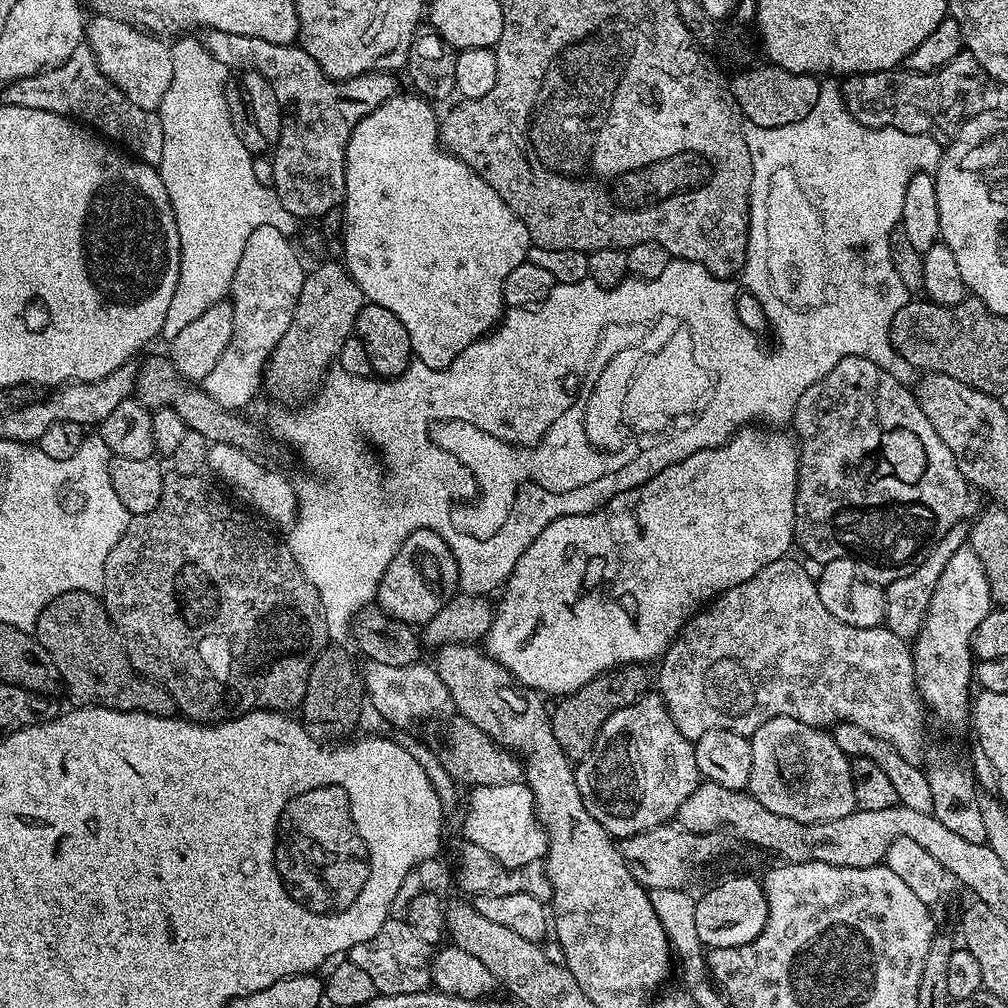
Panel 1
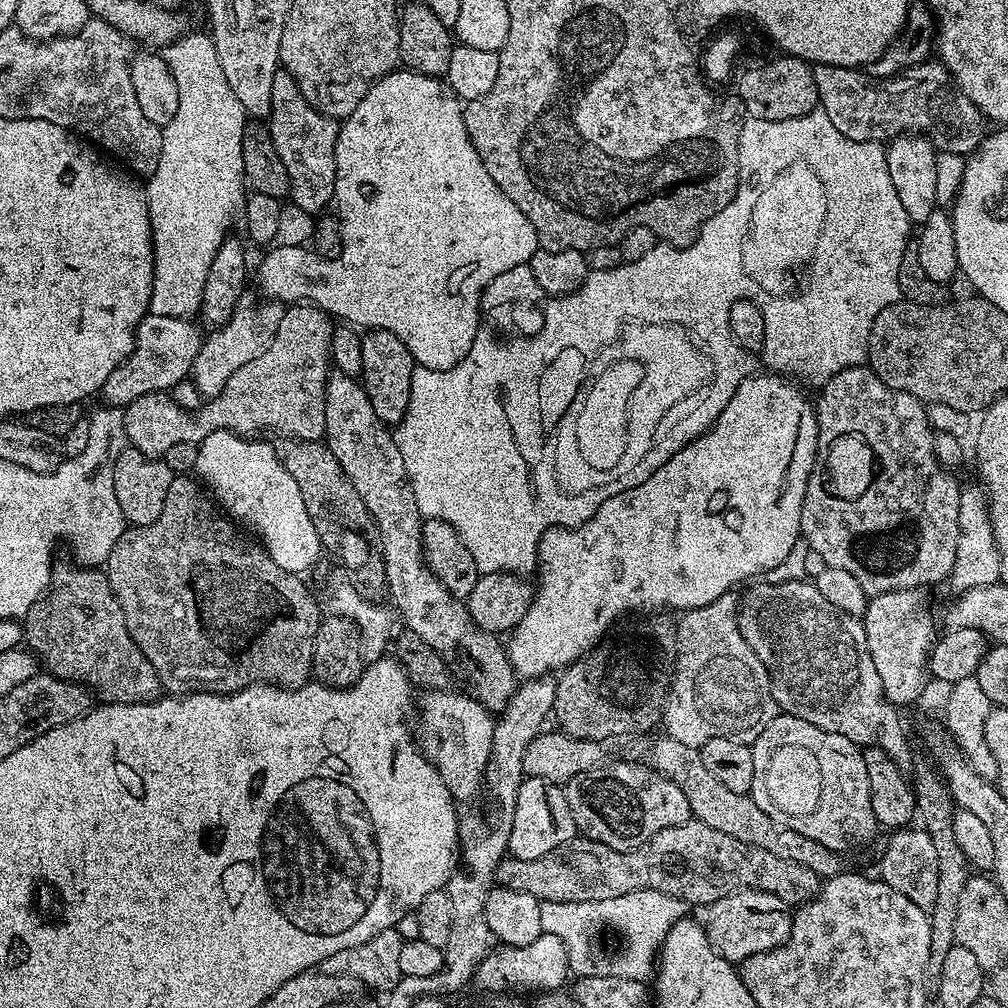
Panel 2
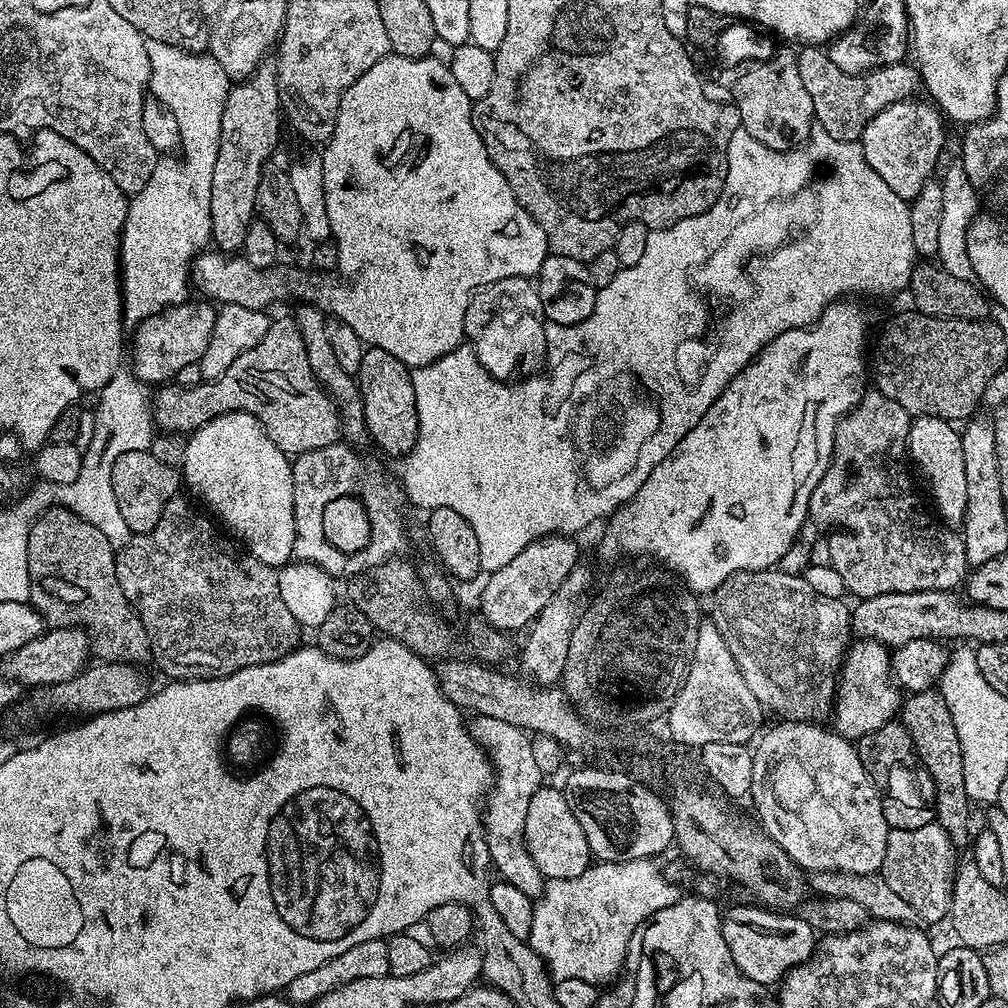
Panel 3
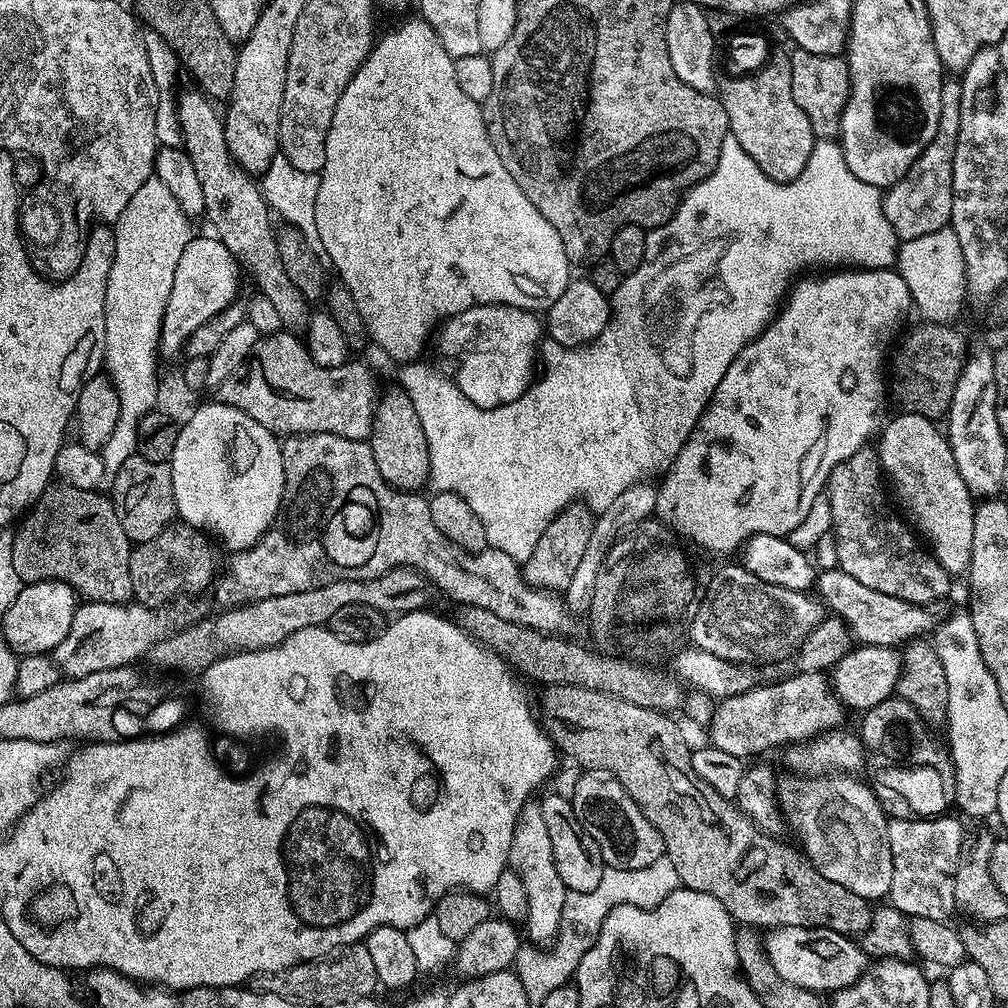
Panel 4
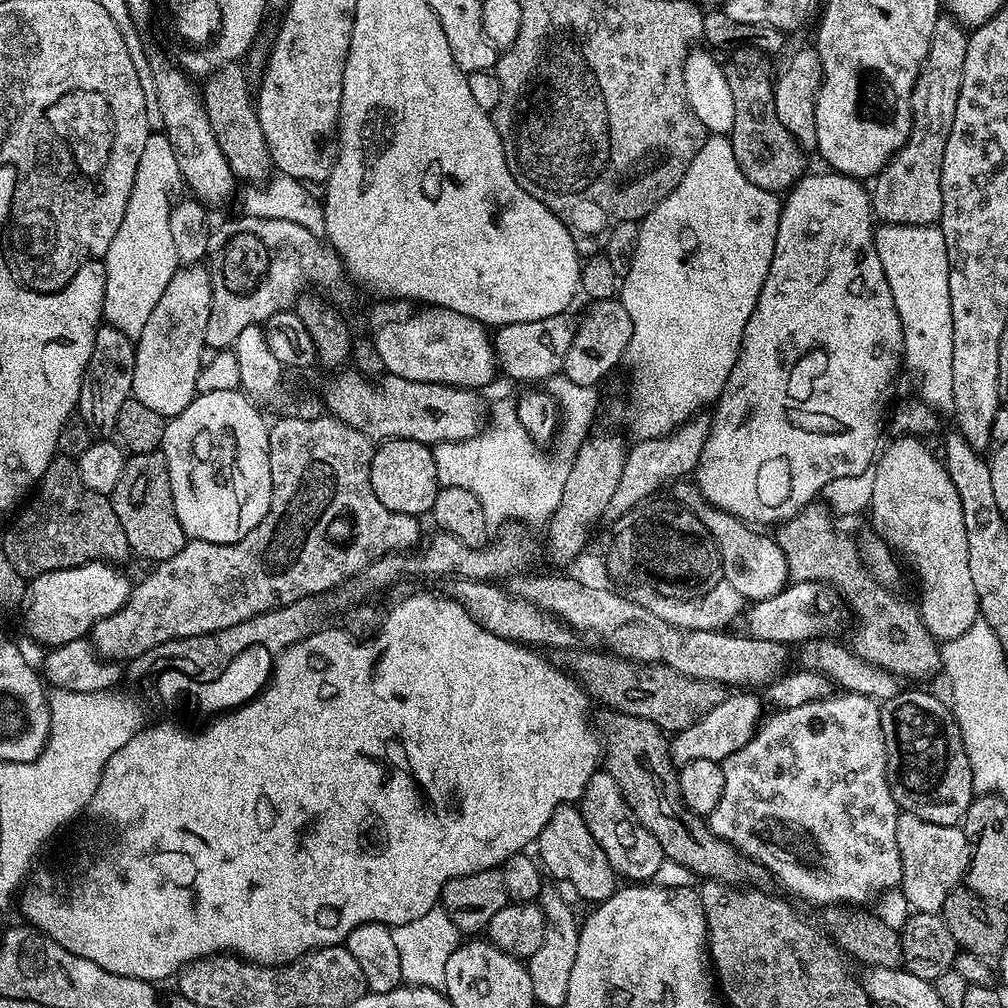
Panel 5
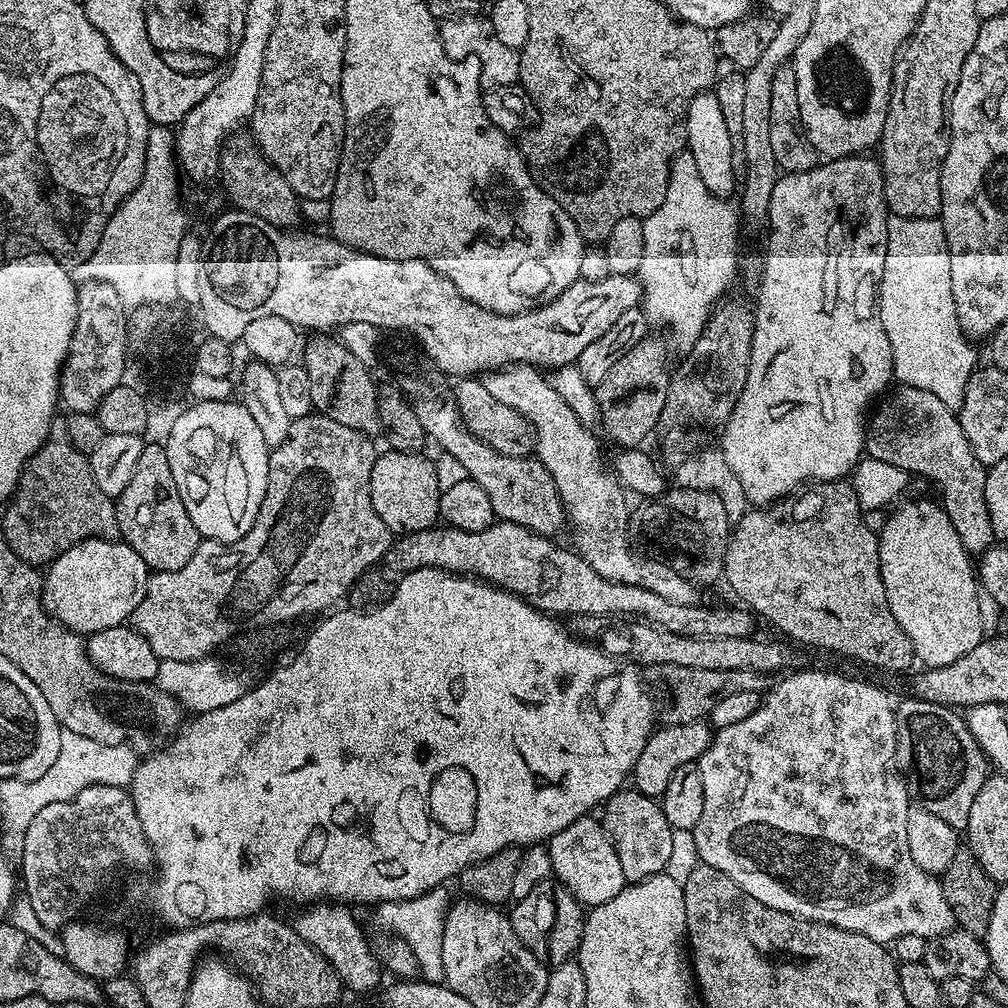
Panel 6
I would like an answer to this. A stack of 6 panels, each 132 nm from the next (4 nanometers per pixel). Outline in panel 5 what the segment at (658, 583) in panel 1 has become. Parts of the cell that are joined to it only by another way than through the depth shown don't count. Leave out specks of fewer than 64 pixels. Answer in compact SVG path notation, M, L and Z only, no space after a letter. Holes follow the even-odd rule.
M831 170L823 171L816 172L813 176L811 174L801 176L791 188L787 189L783 197L770 270L766 274L766 282L762 282L762 294L758 294L754 314L750 314L750 322L746 322L744 327L744 337L740 343L740 353L734 362L734 370L730 370L730 378L726 378L726 386L714 402L716 412L711 413L712 425L708 431L706 446L702 450L700 461L696 463L694 481L709 503L752 526L764 526L760 524L776 526L781 522L787 522L793 516L797 516L806 505L813 503L821 495L823 487L832 479L862 474L866 469L873 467L878 449L881 447L880 419L883 416L885 419L889 411L888 399L892 396L892 383L895 382L896 375L902 372L904 362L902 322L898 318L898 310L890 294L890 282L886 282L882 262L878 262L874 213L869 189L865 185L863 188L860 185L863 183L855 176L844 176L841 172Z

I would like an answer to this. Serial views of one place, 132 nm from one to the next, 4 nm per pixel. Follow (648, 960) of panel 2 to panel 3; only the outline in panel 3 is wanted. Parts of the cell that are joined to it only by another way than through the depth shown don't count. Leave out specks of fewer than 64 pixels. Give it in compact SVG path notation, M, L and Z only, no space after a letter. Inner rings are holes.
M652 858L622 863L597 861L578 879L545 881L533 905L534 921L528 941L546 963L553 981L579 978L600 986L619 975L631 936L654 913L672 906L682 895L682 890L664 876L656 863Z

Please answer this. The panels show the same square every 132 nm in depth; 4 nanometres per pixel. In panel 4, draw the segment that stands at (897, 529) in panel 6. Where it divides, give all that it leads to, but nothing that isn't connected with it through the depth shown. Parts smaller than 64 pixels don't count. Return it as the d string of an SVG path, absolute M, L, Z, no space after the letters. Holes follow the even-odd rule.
M900 412L879 433L880 467L887 483L896 491L902 507L908 511L907 519L914 525L915 531L926 541L927 547L938 563L948 571L949 577L967 573L970 566L970 554L974 546L974 518L976 504L971 490L962 482L962 474L958 474L958 466L954 462L954 454L948 445L948 437L943 431L936 429L933 421L922 418L922 414Z

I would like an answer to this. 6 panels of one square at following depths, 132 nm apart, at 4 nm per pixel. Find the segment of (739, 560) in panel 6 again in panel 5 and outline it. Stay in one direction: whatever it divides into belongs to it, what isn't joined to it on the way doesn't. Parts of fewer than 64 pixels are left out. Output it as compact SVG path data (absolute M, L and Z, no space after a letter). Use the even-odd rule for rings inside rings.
M813 502L775 529L774 539L786 556L789 577L793 581L817 580L831 584L839 592L840 599L860 623L850 639L850 647L866 662L882 666L882 670L890 670L905 681L924 680L939 673L941 645L926 630L919 607L899 600L891 587L879 584L865 568L857 541L839 532L832 520L836 521L827 504Z

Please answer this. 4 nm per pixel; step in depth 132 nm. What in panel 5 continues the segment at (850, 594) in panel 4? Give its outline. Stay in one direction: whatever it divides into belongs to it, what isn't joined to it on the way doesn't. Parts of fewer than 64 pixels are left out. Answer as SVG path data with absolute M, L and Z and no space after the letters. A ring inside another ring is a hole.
M798 580L789 583L774 597L749 603L742 616L743 631L755 640L799 646L806 640L828 638L836 634L844 620L844 612L846 616L846 605L831 584Z

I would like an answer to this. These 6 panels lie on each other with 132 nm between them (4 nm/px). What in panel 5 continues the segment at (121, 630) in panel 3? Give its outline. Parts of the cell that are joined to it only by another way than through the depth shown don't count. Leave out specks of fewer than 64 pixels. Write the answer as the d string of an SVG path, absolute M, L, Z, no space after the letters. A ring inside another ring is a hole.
M57 455L56 459L50 462L46 474L34 489L34 495L23 508L24 513L13 522L12 529L2 536L8 563L14 566L14 570L21 578L41 576L54 570L77 568L83 564L97 562L120 566L132 552L130 542L126 542L126 530L122 530L122 522L118 522L118 514L114 514L111 499L90 490L90 486L82 482L82 474L78 474L78 466L73 457Z

